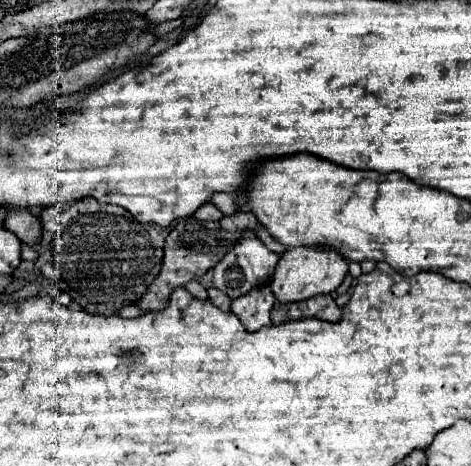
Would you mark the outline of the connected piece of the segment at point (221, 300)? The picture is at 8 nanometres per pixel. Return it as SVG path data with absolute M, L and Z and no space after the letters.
M215 287L209 289L209 299L211 299L221 311L229 311L229 307L231 307L231 299L229 299L229 295L225 295L223 291L217 291Z

